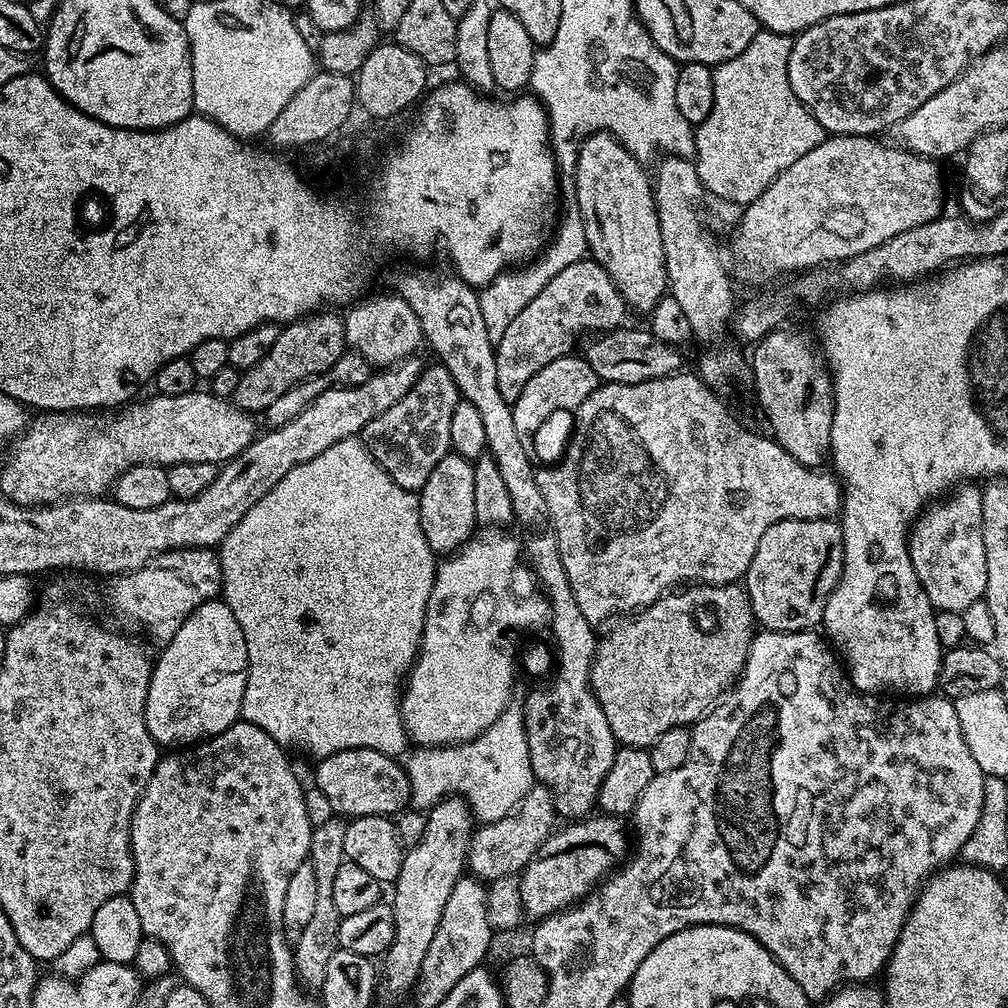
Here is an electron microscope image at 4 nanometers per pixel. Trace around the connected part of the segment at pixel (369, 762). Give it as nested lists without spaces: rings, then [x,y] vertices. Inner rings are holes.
[[[365,747],[339,751],[317,761],[312,782],[329,799],[335,815],[344,818],[391,817],[402,812],[411,803],[407,769],[397,762],[393,756]]]

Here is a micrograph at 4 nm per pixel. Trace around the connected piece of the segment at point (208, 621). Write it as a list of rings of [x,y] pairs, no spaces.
[[[222,598],[207,600],[198,606],[182,622],[178,634],[170,643],[163,645],[164,652],[155,657],[152,666],[152,677],[148,683],[148,693],[144,703],[144,721],[146,730],[156,739],[157,744],[168,750],[181,746],[195,746],[212,737],[222,734],[230,725],[241,719],[240,707],[246,694],[248,670],[242,659],[242,650],[246,646],[246,634],[234,618],[234,610]]]

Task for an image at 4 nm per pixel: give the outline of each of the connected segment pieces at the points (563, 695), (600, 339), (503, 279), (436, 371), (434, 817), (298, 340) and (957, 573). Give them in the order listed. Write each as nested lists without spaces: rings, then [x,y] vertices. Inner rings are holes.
[[[551,530],[534,533],[529,538],[528,544],[526,540],[526,560],[544,595],[548,598],[550,629],[552,628],[550,639],[556,649],[556,666],[554,675],[547,681],[548,688],[536,688],[522,700],[526,738],[530,746],[530,766],[535,783],[545,784],[550,790],[554,798],[557,817],[568,822],[575,822],[587,817],[597,807],[600,787],[606,774],[610,774],[610,766],[614,766],[618,747],[614,734],[606,722],[606,714],[602,714],[602,706],[591,689],[592,661],[596,658],[598,643],[597,629],[589,620],[582,618],[582,610],[578,610],[578,602],[574,602],[574,594],[570,590],[570,582],[566,578],[566,570],[558,554],[556,535]]]
[[[621,326],[597,335],[588,344],[586,359],[594,370],[597,381],[610,384],[633,384],[646,382],[654,378],[671,376],[672,373],[681,371],[681,349],[675,344],[664,344],[652,335],[651,331],[640,328]]]
[[[569,210],[560,220],[560,229],[556,232],[556,241],[549,243],[531,262],[525,263],[519,270],[501,272],[492,279],[491,284],[483,285],[479,289],[482,318],[486,321],[486,334],[490,334],[490,342],[494,345],[500,341],[502,334],[506,334],[510,322],[518,318],[522,306],[530,306],[534,298],[542,291],[542,286],[558,274],[558,270],[566,270],[566,266],[574,266],[574,262],[588,256],[588,243],[586,242],[586,226],[582,226],[579,212]]]
[[[439,362],[421,371],[420,377],[410,386],[410,390],[386,414],[378,414],[374,422],[370,422],[363,430],[362,439],[366,450],[390,474],[398,486],[408,492],[416,492],[424,487],[426,478],[434,471],[434,466],[449,455],[450,417],[454,415],[454,406],[462,399],[456,388],[454,378],[450,378],[450,370],[446,370]]]
[[[449,796],[448,799],[440,800],[435,806],[427,809],[426,815],[428,817],[426,834],[422,842],[418,842],[418,846],[405,851],[402,870],[398,870],[398,878],[394,881],[396,893],[390,897],[396,937],[382,957],[383,963],[385,962],[384,968],[382,964],[383,995],[385,992],[388,996],[398,996],[407,989],[409,991],[419,980],[422,958],[426,958],[426,950],[430,950],[430,942],[438,930],[438,921],[442,919],[442,910],[446,910],[446,902],[454,890],[454,882],[458,882],[466,872],[468,851],[472,845],[474,831],[474,817],[468,808],[468,803],[458,796]]]
[[[321,310],[305,314],[283,325],[278,334],[278,342],[270,346],[266,358],[262,358],[258,366],[250,366],[241,371],[234,397],[236,407],[245,412],[262,414],[275,400],[282,398],[286,390],[330,370],[330,366],[334,366],[334,362],[338,362],[338,358],[342,358],[346,351],[343,315],[335,316],[332,312],[335,311]]]
[[[964,482],[951,494],[935,501],[923,514],[917,516],[908,534],[908,553],[918,574],[918,582],[936,612],[963,614],[974,602],[984,598],[986,590],[986,542],[982,542],[983,491],[975,483]]]

